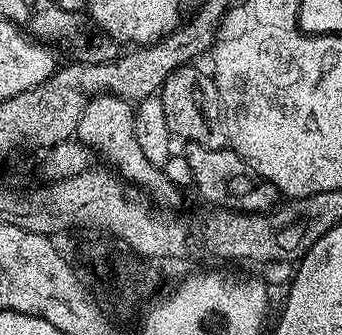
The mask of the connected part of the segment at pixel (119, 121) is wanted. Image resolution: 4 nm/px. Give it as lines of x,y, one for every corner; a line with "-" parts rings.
101,94
99,98
91,98
84,108
84,116
80,116
76,138
94,150
99,159
102,158
107,167
117,173
135,187
141,188
157,205
170,208
175,205
180,194
179,187
173,186
162,174
159,167
154,166
140,152
140,144
136,144
134,132
134,106
111,94

